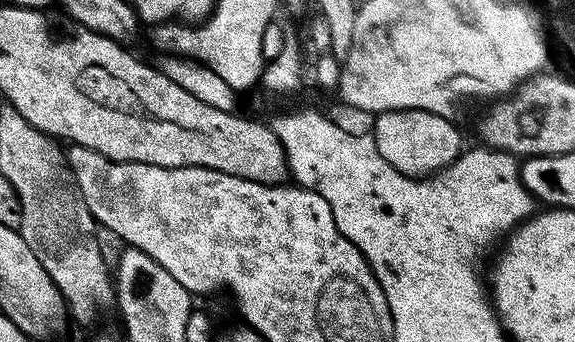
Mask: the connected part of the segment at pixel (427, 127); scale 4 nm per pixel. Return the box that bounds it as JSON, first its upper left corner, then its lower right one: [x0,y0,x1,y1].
[372,111,464,177]

